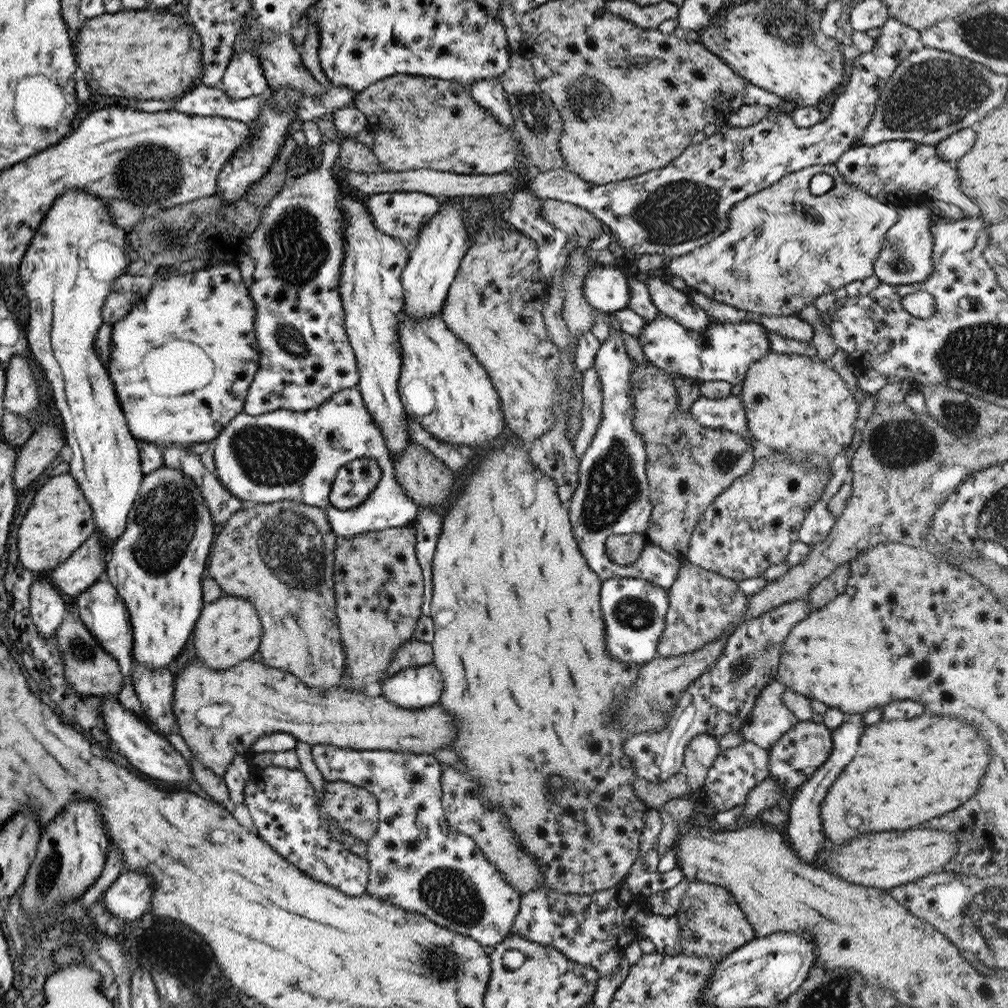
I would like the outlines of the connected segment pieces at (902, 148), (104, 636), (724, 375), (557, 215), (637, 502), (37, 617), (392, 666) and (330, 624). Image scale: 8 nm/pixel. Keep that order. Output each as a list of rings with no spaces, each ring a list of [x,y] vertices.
[[[893,139],[873,146],[853,146],[834,165],[843,182],[863,190],[867,196],[885,205],[917,207],[921,202],[942,200],[959,207],[965,217],[978,216],[978,206],[959,190],[959,176],[955,167],[935,155],[934,145]]]
[[[104,578],[97,580],[91,584],[87,590],[75,596],[75,604],[77,607],[78,617],[85,625],[85,628],[97,639],[101,648],[111,654],[119,666],[119,672],[123,674],[123,685],[115,695],[121,707],[135,713],[147,727],[154,729],[153,724],[147,720],[145,712],[141,710],[139,699],[131,685],[131,649],[132,649],[132,632],[129,624],[129,615],[125,609],[124,602],[116,593],[113,585],[109,584]]]
[[[657,314],[657,318],[641,329],[636,339],[647,361],[668,374],[676,372],[697,382],[717,379],[731,386],[740,384],[747,368],[771,351],[762,325],[748,321],[733,324],[709,322],[705,330],[691,332],[675,320]]]
[[[539,199],[539,205],[537,205],[537,210],[539,210],[538,216],[547,224],[555,226],[555,228],[566,231],[570,235],[577,233],[578,237],[589,237],[597,238],[600,234],[611,235],[609,228],[603,224],[603,222],[596,220],[585,208],[579,208],[574,204],[569,204],[568,202],[561,202],[560,200],[553,199]]]
[[[615,311],[607,313],[609,338],[601,342],[594,356],[595,374],[601,384],[601,420],[591,443],[579,458],[578,482],[571,499],[568,500],[567,514],[569,526],[579,553],[587,566],[600,578],[637,578],[647,579],[659,588],[667,589],[677,576],[680,558],[666,554],[661,548],[643,545],[639,556],[627,565],[613,563],[606,554],[605,538],[613,534],[644,534],[651,514],[649,492],[645,476],[646,453],[644,445],[632,428],[633,392],[631,392],[631,371],[633,364],[625,352],[621,328],[617,324]]]
[[[30,573],[28,618],[41,638],[51,638],[65,614],[61,594],[48,581],[47,573]]]
[[[409,638],[393,651],[393,657],[391,657],[385,673],[377,679],[377,684],[381,686],[381,682],[387,676],[393,676],[395,672],[399,672],[403,668],[417,668],[417,666],[429,664],[432,662],[432,658],[432,645],[430,643]]]
[[[287,500],[248,505],[233,512],[223,522],[210,545],[205,570],[205,576],[213,578],[221,588],[221,598],[246,598],[257,610],[261,638],[256,657],[265,666],[292,674],[304,686],[317,690],[350,688],[345,677],[345,653],[334,613],[332,570],[337,543],[335,533],[320,508]]]

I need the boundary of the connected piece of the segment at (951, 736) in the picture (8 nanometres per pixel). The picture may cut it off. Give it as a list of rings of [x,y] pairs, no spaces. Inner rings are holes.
[[[921,714],[911,720],[881,720],[865,728],[859,740],[857,756],[843,768],[837,780],[825,794],[825,800],[819,804],[819,818],[822,832],[833,844],[845,842],[859,834],[875,830],[907,830],[915,824],[927,822],[929,818],[947,814],[963,804],[975,794],[981,776],[989,766],[987,742],[975,730],[975,726],[943,716],[943,714]]]

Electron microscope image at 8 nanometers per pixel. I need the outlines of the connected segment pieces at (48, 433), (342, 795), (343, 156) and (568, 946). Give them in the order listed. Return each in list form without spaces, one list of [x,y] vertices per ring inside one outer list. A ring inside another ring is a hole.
[[[44,419],[40,428],[33,432],[18,449],[11,473],[12,486],[16,492],[25,489],[60,454],[65,445],[61,425],[52,424]]]
[[[326,781],[315,804],[321,821],[326,818],[336,820],[339,829],[364,843],[377,830],[378,808],[375,797],[349,782]]]
[[[345,139],[338,148],[334,165],[355,172],[374,173],[379,170],[379,162],[371,147],[352,139]]]
[[[619,882],[607,890],[593,892],[589,895],[565,895],[545,888],[533,889],[520,896],[519,911],[515,916],[510,933],[525,938],[529,942],[541,944],[541,946],[551,946],[559,954],[563,954],[567,961],[575,962],[580,966],[587,966],[598,976],[607,978],[607,976],[618,972],[625,948],[635,940],[651,938],[656,947],[655,952],[664,954],[664,956],[681,954],[681,946],[679,946],[681,939],[678,934],[676,918],[655,915],[647,910],[649,910],[649,907],[645,896],[632,894],[627,883],[624,882]]]

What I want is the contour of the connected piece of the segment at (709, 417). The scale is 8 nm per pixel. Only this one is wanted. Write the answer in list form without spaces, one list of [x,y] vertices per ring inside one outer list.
[[[737,395],[715,400],[699,396],[691,409],[694,420],[704,428],[727,430],[747,439],[751,446],[756,441],[748,430],[745,409]]]

